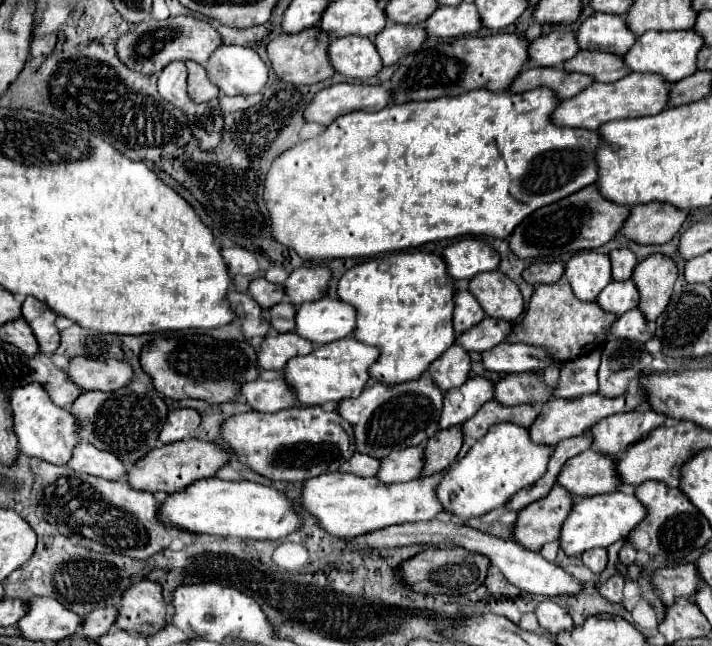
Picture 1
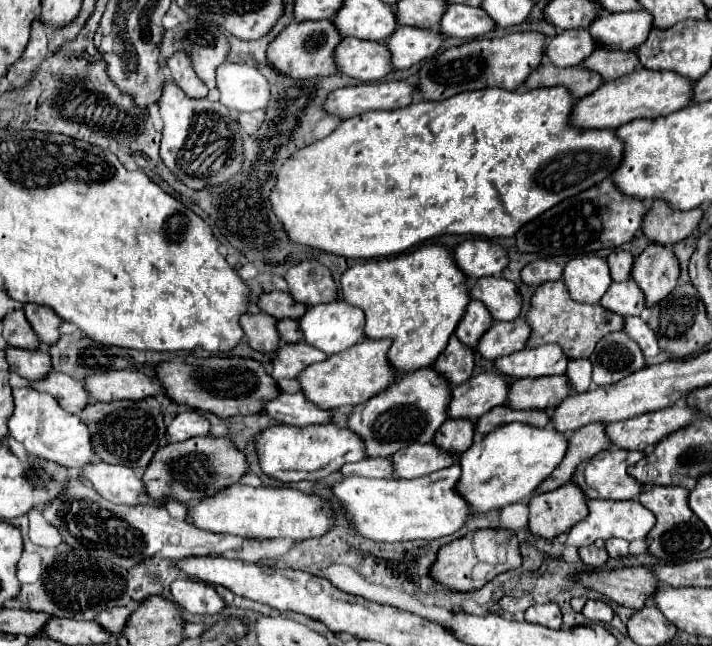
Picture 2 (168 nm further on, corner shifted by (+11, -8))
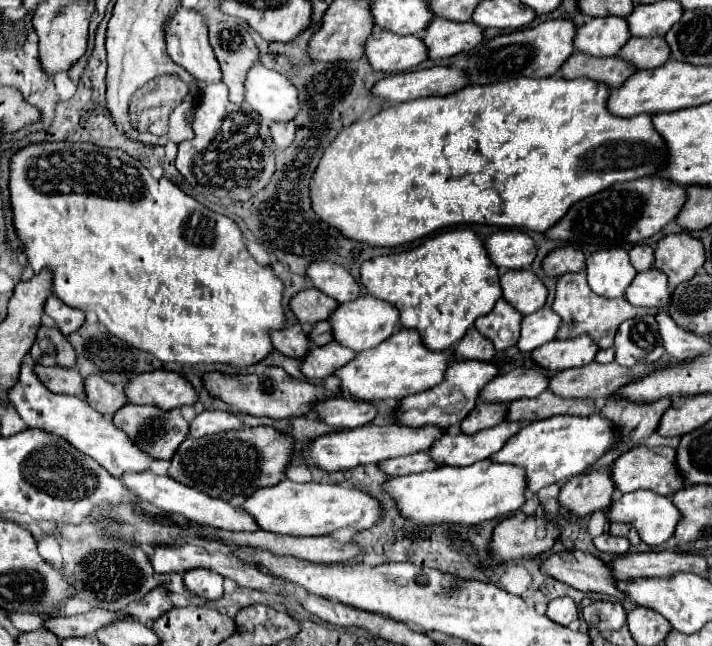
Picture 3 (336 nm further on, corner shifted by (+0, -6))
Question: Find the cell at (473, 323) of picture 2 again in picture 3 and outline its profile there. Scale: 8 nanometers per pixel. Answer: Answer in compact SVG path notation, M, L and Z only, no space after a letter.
M498 299L488 315L476 319L474 327L480 331L480 335L494 343L496 351L502 353L518 341L520 319L520 313L514 311L512 305L504 303L504 299Z

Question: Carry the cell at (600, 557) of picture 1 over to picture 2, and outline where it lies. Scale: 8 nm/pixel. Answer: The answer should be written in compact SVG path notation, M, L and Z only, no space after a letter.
M591 545L591 547L581 547L581 549L579 549L579 557L581 557L581 561L583 561L587 567L591 567L591 569L603 567L605 561L609 559L607 551L605 551L605 549L599 549L599 547L595 547L595 545Z

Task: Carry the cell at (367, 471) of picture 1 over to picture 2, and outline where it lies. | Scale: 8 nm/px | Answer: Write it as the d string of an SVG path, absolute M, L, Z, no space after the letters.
M377 457L377 459L365 459L357 463L349 463L341 467L343 477L361 475L361 477L393 477L393 459L391 457Z

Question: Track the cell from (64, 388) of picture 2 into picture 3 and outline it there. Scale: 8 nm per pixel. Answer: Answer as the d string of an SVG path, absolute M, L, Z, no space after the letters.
M100 375L84 377L84 399L102 415L112 415L116 409L128 403L124 393L116 385L104 381Z

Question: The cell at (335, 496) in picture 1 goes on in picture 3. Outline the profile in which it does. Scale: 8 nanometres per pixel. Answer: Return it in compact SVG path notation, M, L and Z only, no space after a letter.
M490 459L468 465L468 467L438 467L434 471L424 471L416 475L400 475L400 477L390 477L382 485L384 493L388 493L394 503L398 513L416 525L428 527L428 525L476 525L488 519L504 517L518 507L524 505L526 497L526 481L524 481L524 471L514 465L502 465L502 463L492 463Z

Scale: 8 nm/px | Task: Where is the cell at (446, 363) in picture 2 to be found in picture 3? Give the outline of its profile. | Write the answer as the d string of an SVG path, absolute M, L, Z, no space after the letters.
M470 329L464 339L454 347L454 355L458 359L476 359L476 361L490 361L494 359L496 351L492 343L482 337L476 329Z

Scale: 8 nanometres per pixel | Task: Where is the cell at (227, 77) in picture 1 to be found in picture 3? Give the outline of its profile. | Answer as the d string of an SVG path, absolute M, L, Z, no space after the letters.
M256 63L244 81L244 101L268 121L292 121L298 111L296 87L278 71Z

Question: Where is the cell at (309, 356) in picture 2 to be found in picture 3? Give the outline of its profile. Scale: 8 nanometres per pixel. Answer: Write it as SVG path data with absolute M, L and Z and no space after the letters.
M336 341L326 343L324 347L310 347L300 363L300 371L308 379L324 379L332 375L338 367L346 365L350 359L354 359L356 353L352 353L346 347L340 347Z

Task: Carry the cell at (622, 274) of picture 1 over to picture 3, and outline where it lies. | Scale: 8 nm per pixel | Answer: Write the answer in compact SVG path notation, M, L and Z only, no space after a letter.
M634 245L630 251L630 263L636 267L636 271L648 271L654 263L654 251L648 245Z

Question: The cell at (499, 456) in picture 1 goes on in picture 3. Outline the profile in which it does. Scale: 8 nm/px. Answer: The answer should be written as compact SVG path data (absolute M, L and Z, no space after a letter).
M592 413L590 417L570 417L570 415L558 415L552 419L532 421L524 425L516 435L512 435L500 453L492 455L490 461L498 463L510 463L526 473L526 491L528 495L536 495L542 487L552 483L564 483L572 475L584 473L588 467L592 467L606 451L608 447L616 445L614 427L608 419L602 419L600 415Z

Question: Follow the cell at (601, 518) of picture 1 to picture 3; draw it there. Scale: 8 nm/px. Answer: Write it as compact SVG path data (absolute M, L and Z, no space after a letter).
M632 491L624 493L610 505L610 523L632 525L640 539L656 547L668 541L680 519L680 511L672 505L670 497L662 497L652 491Z

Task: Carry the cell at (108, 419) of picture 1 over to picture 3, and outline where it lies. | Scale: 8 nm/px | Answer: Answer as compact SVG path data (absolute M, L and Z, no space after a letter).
M126 403L124 407L120 407L120 411L116 411L116 415L112 415L112 421L132 439L132 443L136 443L136 447L148 451L154 459L172 459L174 451L188 435L188 421L182 417L180 409L160 411L158 407L140 407Z

